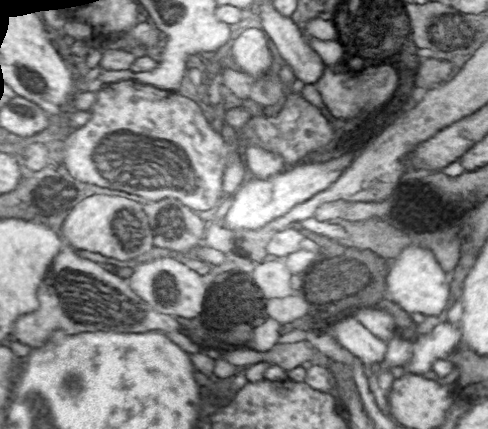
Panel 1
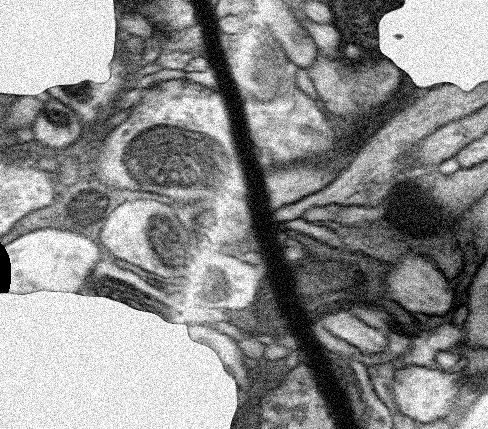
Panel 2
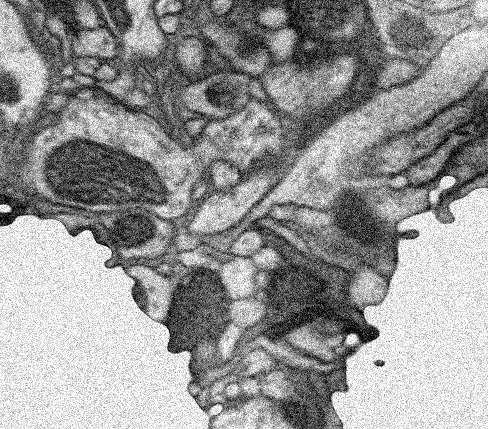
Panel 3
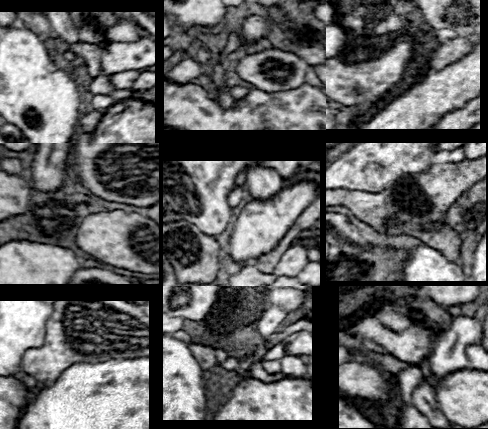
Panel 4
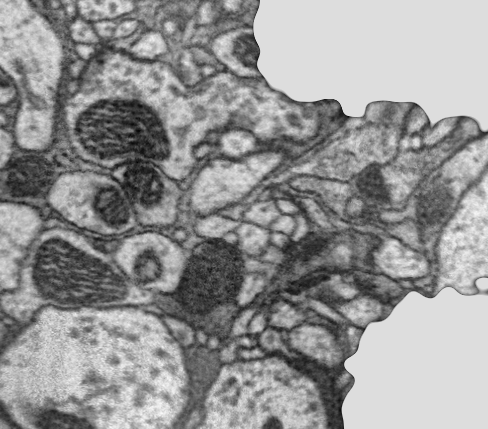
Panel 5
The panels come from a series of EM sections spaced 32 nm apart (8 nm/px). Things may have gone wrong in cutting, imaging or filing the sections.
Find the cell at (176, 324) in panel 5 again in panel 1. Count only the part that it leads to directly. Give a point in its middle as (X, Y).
(203, 363)

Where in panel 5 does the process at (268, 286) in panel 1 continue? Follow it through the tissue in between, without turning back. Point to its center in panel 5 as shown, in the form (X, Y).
(254, 238)

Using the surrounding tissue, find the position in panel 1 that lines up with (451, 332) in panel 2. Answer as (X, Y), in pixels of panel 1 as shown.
(445, 335)

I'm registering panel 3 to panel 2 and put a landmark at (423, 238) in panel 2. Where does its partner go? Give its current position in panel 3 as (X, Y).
(370, 247)

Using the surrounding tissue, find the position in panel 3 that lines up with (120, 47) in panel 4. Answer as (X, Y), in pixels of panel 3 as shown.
(86, 32)

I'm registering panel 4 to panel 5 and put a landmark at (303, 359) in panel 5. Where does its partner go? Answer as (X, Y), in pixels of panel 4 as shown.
(355, 399)

